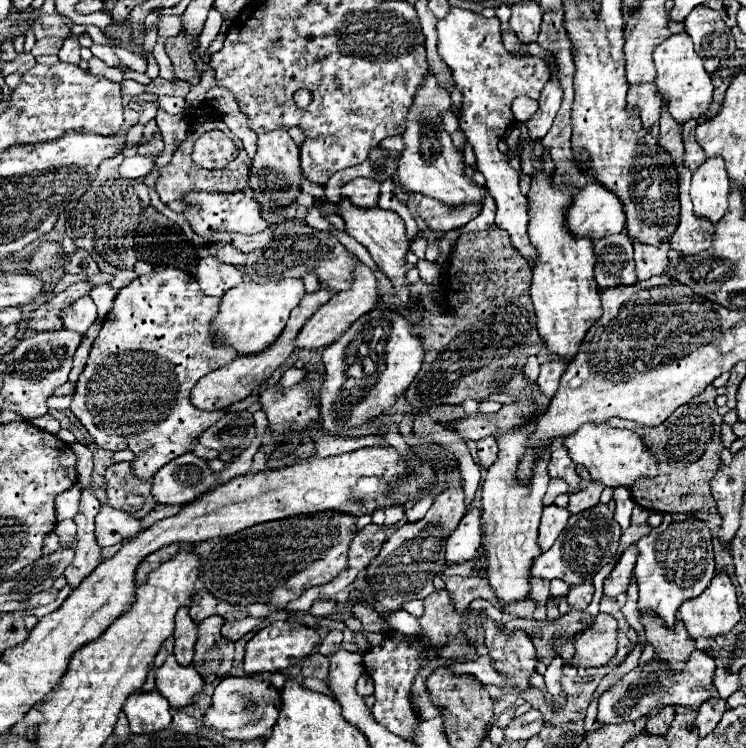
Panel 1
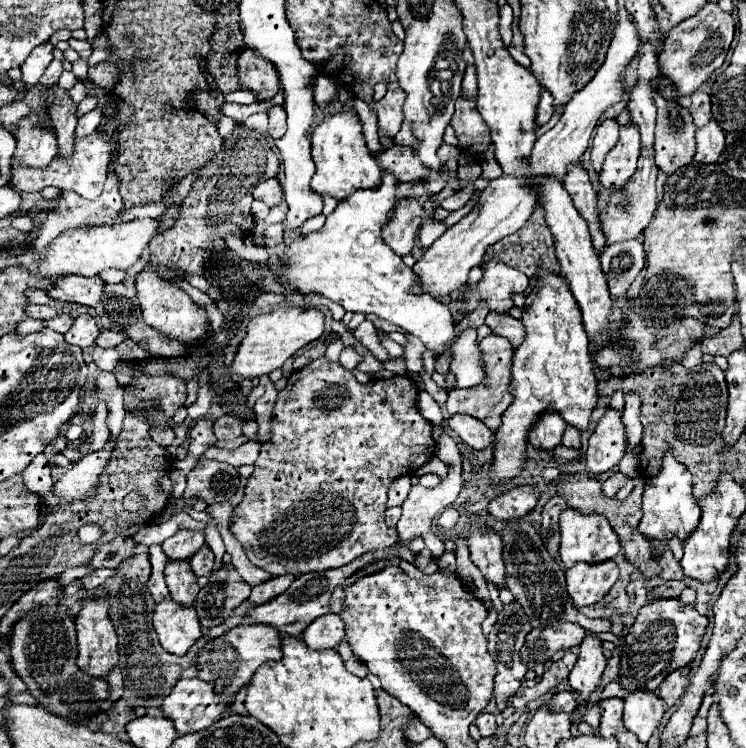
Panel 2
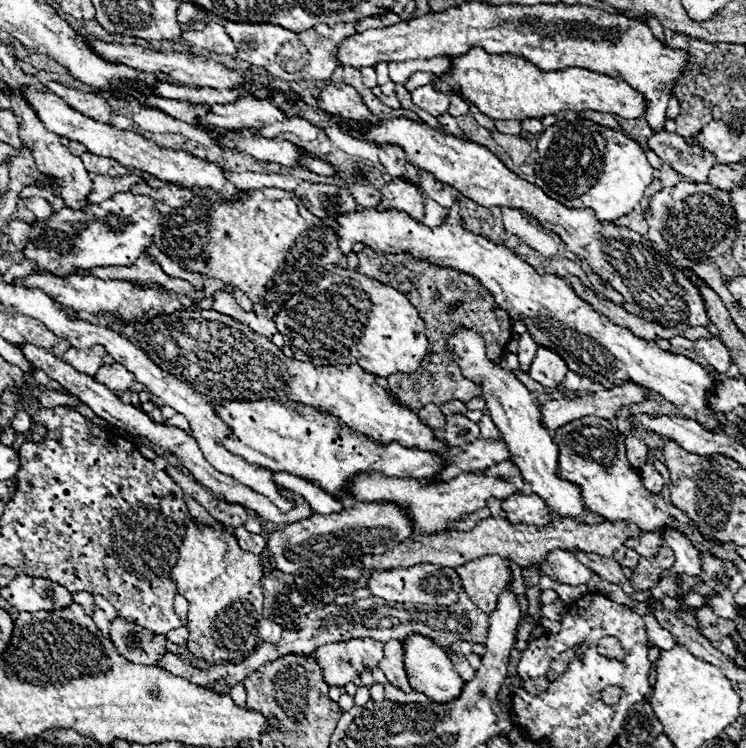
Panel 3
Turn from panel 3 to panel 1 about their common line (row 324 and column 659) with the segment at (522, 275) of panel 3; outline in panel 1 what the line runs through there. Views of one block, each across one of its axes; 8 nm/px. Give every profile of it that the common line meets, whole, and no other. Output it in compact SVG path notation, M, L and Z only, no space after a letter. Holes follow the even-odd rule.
M666 514L664 522L652 530L652 534L638 540L638 562L634 568L634 578L638 584L638 610L640 612L654 612L666 628L676 624L676 612L682 602L700 596L710 580L714 578L714 550L712 550L712 536L706 522L696 520L692 514Z

